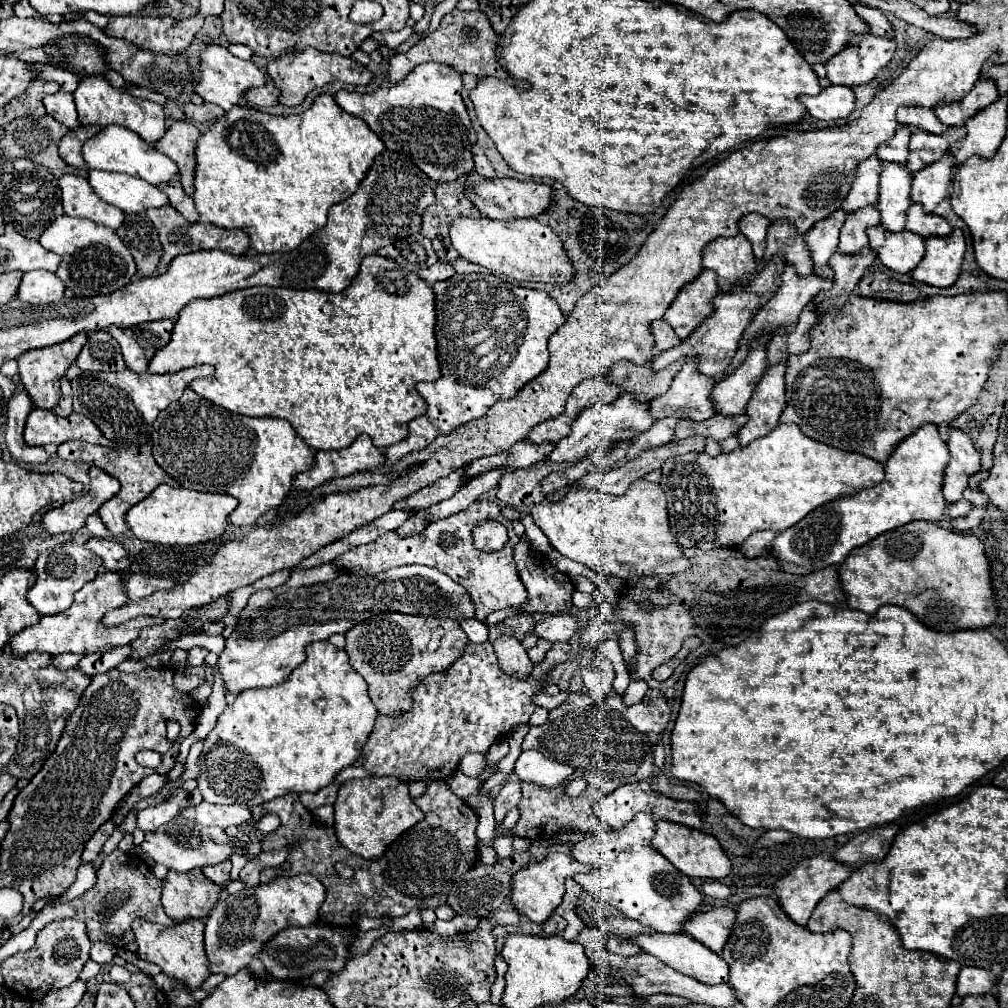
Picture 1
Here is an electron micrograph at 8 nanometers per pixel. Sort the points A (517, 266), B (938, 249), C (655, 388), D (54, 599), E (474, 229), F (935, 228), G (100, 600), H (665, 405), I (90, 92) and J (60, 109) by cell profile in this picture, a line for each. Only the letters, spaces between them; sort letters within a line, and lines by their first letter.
A E
B
C
D
F
G
H
I
J

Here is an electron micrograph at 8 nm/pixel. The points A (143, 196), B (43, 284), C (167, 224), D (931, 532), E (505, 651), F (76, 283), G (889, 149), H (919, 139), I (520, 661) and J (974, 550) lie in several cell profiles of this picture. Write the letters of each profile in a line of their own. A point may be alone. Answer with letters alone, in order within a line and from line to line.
A
B
C
D J
E I
F
G
H

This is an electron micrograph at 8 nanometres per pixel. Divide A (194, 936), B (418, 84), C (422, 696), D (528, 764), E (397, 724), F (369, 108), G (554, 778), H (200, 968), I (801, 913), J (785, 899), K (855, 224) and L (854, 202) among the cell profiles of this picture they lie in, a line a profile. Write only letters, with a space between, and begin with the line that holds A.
A H
B F
C E
D G
I J
K
L

